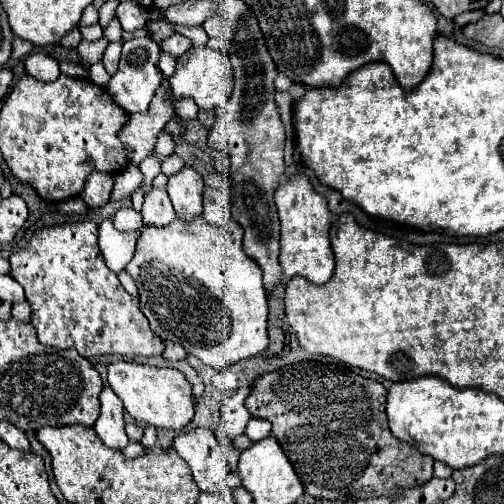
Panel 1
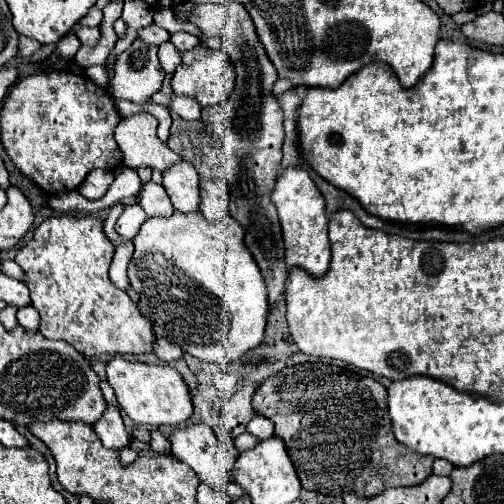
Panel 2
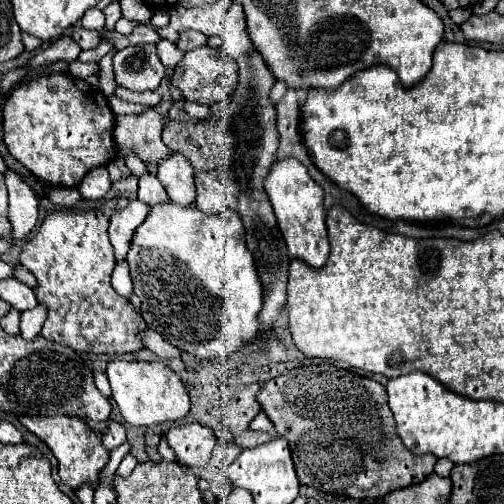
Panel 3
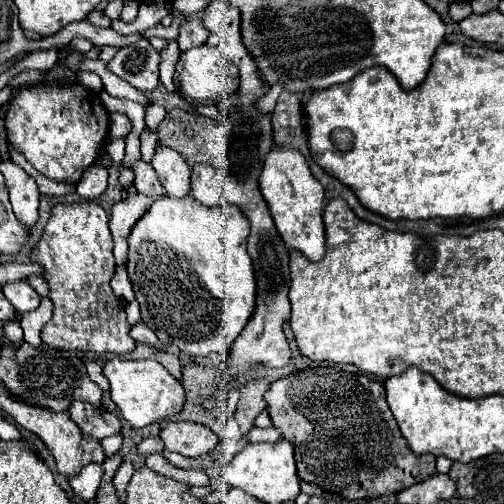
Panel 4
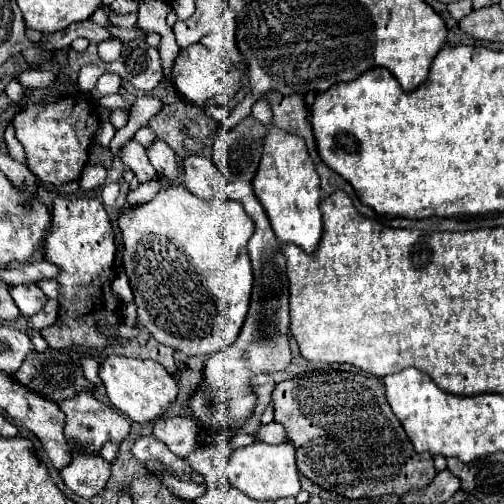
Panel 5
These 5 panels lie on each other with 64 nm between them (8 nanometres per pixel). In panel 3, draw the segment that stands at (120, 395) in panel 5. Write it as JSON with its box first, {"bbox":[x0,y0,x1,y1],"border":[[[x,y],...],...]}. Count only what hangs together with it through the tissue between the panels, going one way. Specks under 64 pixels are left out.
{"bbox":[106,360,190,426],"border":[[[112,360],[108,362],[106,376],[112,386],[112,398],[116,400],[122,416],[132,426],[154,426],[162,422],[182,420],[190,410],[188,392],[176,372],[172,372],[164,362],[128,362]]]}

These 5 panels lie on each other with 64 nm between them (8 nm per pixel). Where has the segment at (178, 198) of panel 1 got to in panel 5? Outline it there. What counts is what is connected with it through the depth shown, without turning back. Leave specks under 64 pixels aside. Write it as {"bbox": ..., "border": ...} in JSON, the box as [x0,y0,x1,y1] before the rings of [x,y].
{"bbox":[148,140,180,184],"border":[[[156,140],[150,148],[148,148],[148,158],[150,164],[154,166],[154,170],[168,180],[168,184],[180,184],[180,168],[178,168],[178,156],[172,152],[172,148],[168,148],[168,144],[164,144],[164,140]]]}

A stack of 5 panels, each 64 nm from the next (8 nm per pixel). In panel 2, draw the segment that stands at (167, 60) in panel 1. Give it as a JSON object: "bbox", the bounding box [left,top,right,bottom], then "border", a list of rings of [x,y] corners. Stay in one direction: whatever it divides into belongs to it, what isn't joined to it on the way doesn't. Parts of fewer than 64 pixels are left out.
{"bbox":[158,42,180,74],"border":[[[164,42],[158,46],[158,58],[160,58],[160,66],[166,74],[174,74],[176,66],[180,64],[180,52],[176,52],[176,48],[172,48],[170,42]]]}

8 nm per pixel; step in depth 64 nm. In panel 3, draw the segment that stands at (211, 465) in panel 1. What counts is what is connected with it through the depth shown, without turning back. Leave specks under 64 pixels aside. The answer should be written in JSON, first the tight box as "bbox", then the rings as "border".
{"bbox":[166,422,216,468],"border":[[[198,422],[170,428],[166,432],[166,440],[176,453],[178,461],[192,468],[206,467],[216,444],[214,432]]]}

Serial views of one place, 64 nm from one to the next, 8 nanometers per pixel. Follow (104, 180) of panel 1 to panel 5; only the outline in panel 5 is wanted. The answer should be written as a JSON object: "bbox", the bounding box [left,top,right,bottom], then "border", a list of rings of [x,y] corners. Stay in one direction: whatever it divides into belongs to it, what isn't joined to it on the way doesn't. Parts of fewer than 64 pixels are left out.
{"bbox":[80,166,106,192],"border":[[[88,166],[84,168],[82,172],[82,178],[80,178],[80,190],[84,192],[92,192],[96,188],[100,188],[106,180],[106,168],[104,166]]]}

